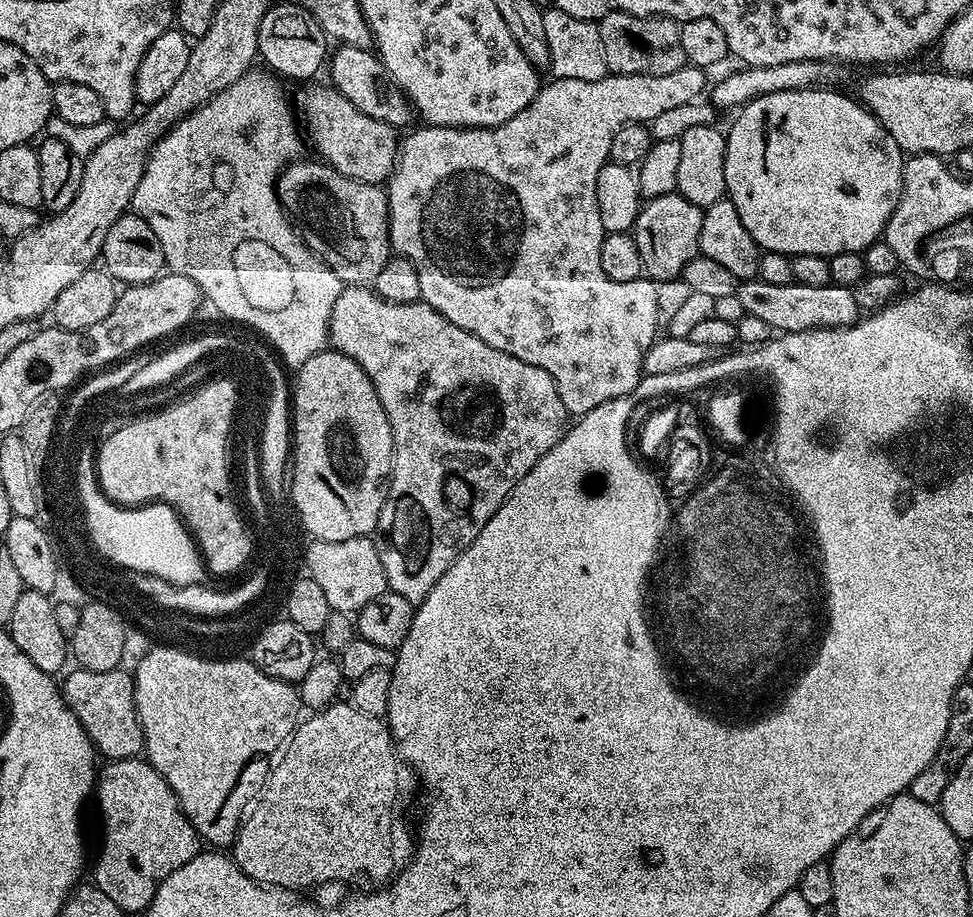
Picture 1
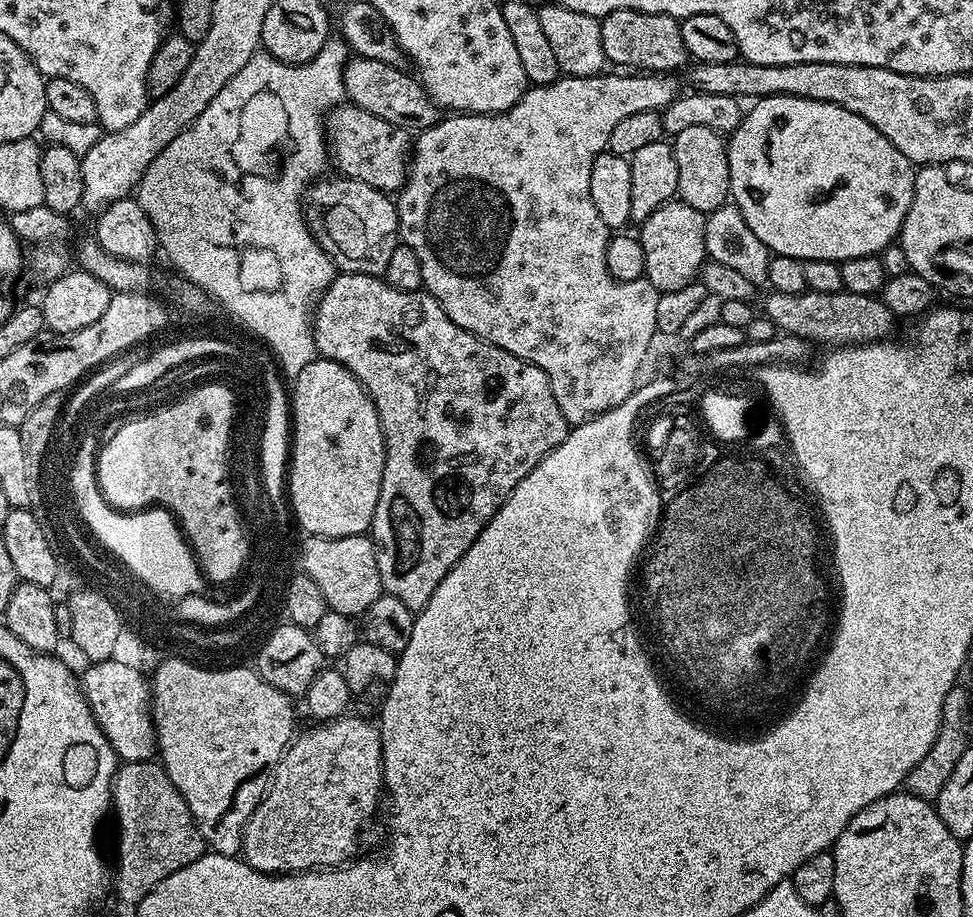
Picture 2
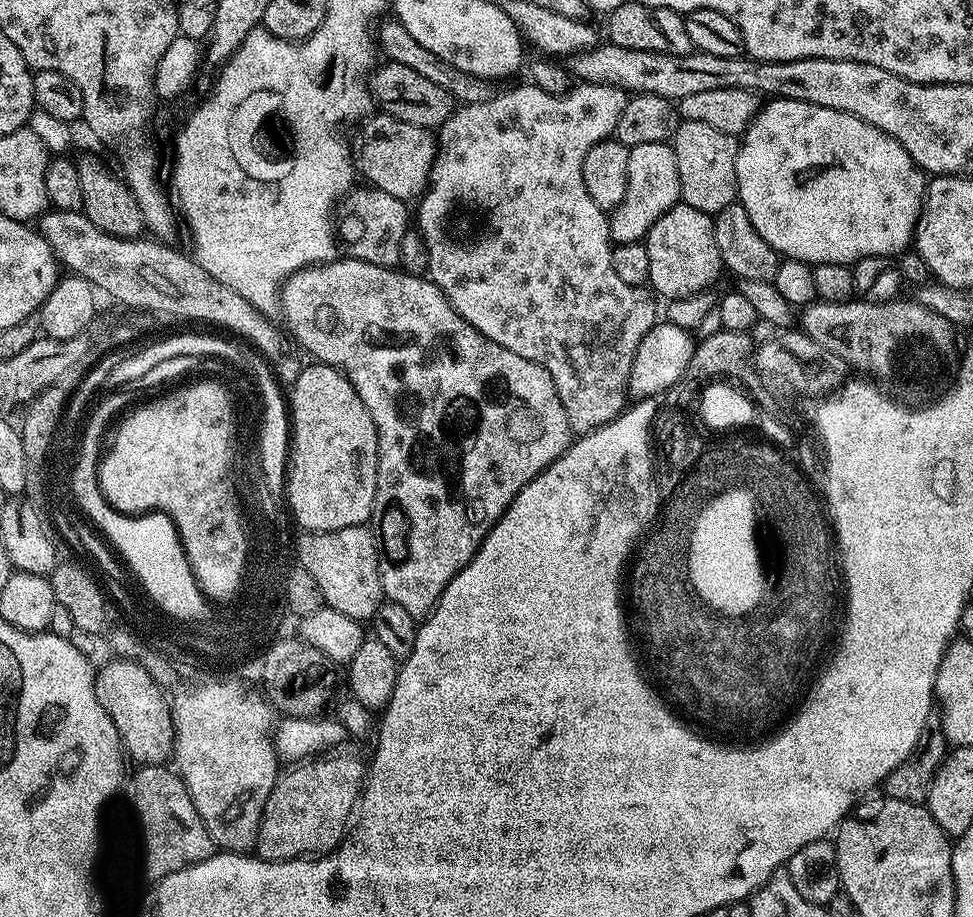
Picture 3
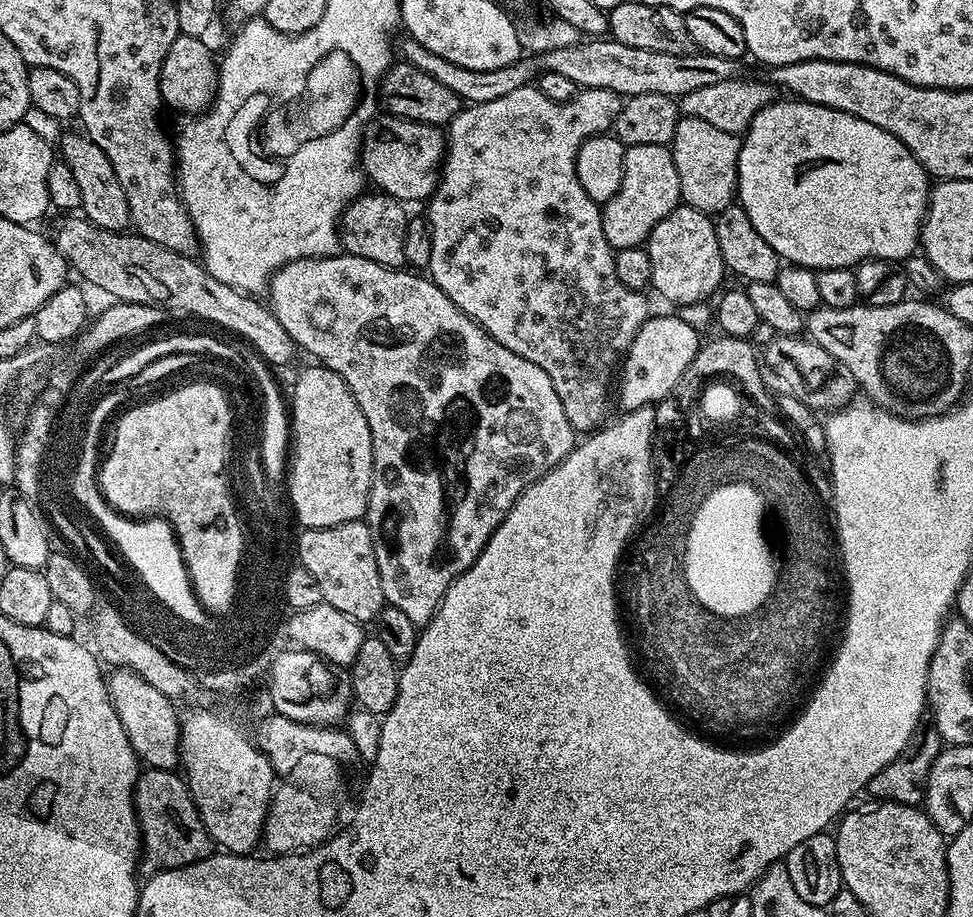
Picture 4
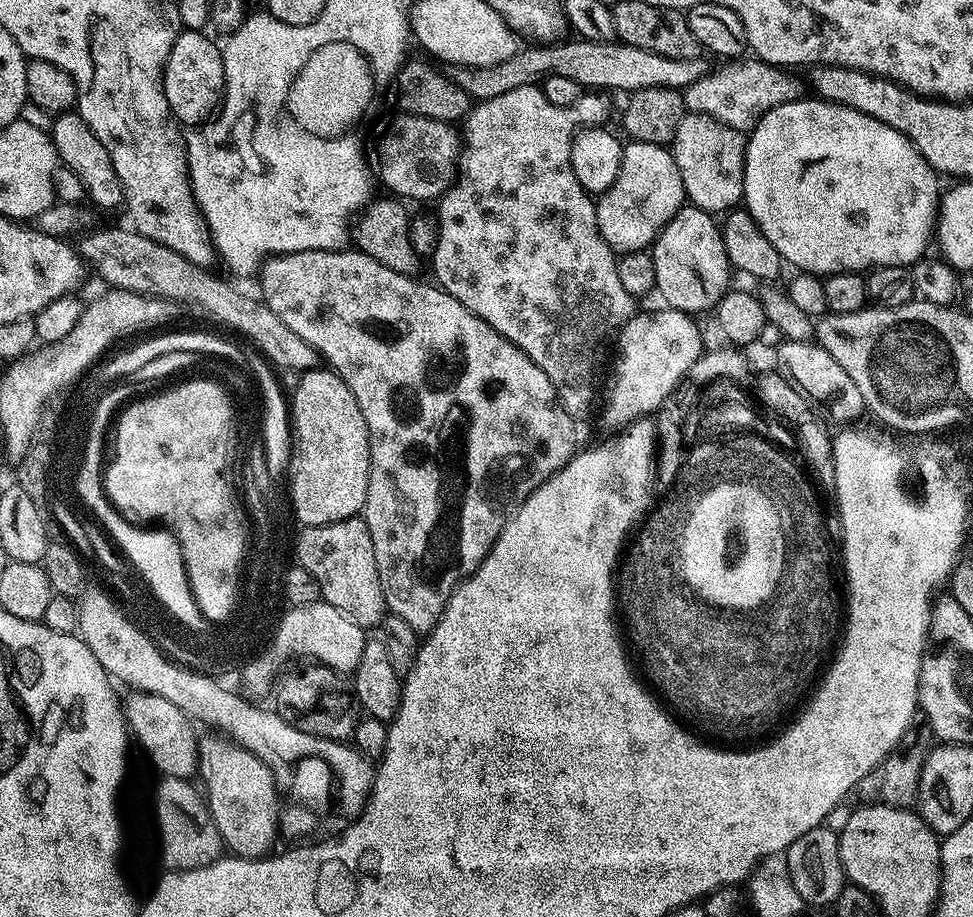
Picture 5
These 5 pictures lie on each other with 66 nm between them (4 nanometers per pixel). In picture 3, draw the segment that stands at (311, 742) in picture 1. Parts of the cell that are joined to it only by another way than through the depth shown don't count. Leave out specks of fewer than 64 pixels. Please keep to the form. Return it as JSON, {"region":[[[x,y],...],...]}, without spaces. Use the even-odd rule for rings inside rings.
{"region":[[[336,752],[333,756],[317,755],[292,766],[289,772],[281,771],[272,787],[270,798],[266,798],[260,829],[256,835],[255,855],[262,860],[299,860],[317,854],[334,852],[340,841],[345,839],[349,827],[348,815],[353,815],[362,789],[366,784],[366,764],[352,752]]]}

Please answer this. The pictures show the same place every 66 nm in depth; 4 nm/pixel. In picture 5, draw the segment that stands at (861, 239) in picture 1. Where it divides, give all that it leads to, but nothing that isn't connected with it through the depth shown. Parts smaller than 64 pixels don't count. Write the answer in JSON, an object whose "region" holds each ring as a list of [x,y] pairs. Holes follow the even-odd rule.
{"region":[[[801,98],[794,102],[786,102],[764,115],[747,137],[748,149],[744,159],[744,198],[743,207],[758,222],[762,234],[770,238],[774,250],[778,250],[781,261],[790,263],[800,272],[811,272],[821,278],[827,278],[839,272],[867,273],[874,268],[898,266],[908,268],[918,260],[925,259],[928,243],[934,240],[936,222],[940,211],[941,177],[918,154],[918,150],[898,130],[878,122],[878,118],[870,118],[870,114],[862,114],[857,108],[845,104],[833,104],[831,100],[819,98]]]}

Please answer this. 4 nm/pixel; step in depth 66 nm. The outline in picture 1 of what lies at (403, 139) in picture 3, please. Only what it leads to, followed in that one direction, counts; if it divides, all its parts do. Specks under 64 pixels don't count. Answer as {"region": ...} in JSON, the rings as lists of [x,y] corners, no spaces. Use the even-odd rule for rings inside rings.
{"region":[[[331,86],[306,89],[300,96],[298,112],[303,127],[304,124],[308,127],[313,146],[320,151],[319,159],[329,168],[338,170],[338,174],[346,178],[367,184],[383,185],[392,175],[398,159],[398,132],[391,124],[370,118],[370,114],[362,114],[354,102]]]}

